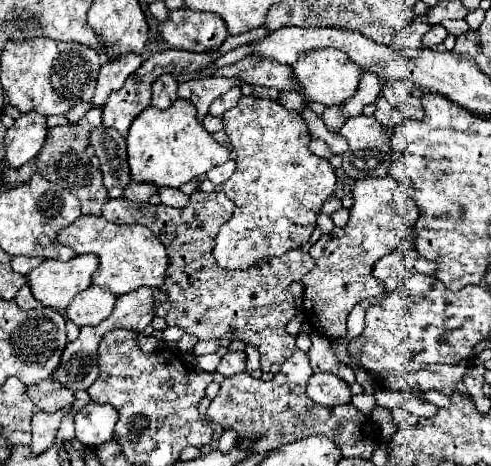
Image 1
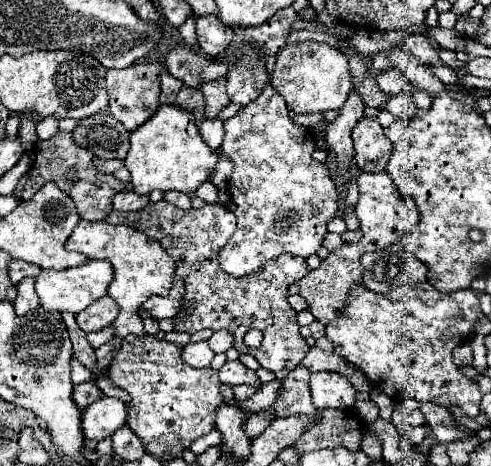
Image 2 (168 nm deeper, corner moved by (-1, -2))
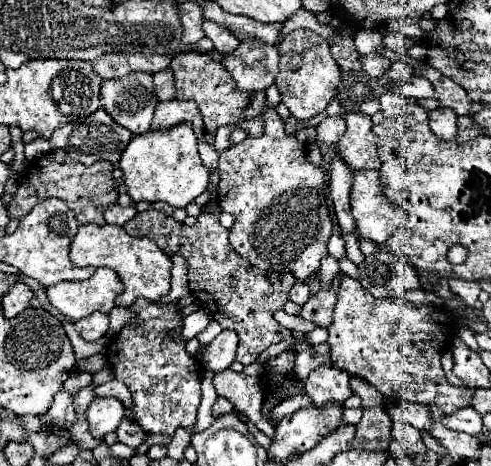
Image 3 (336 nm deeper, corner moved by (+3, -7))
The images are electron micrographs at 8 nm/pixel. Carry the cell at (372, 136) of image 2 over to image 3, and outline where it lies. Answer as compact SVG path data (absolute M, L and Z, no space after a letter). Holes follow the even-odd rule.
M348 113L346 115L346 131L338 141L338 153L346 163L350 163L352 169L380 169L380 159L378 159L378 147L376 147L376 135L372 133L372 121L364 113Z

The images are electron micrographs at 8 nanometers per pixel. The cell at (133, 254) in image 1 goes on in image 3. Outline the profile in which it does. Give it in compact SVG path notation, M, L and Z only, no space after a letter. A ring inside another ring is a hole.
M80 225L78 233L70 243L70 259L78 267L110 267L122 281L124 289L118 293L118 307L132 307L138 297L148 301L160 301L170 291L170 269L172 261L164 255L154 241L132 237L122 227L114 225Z

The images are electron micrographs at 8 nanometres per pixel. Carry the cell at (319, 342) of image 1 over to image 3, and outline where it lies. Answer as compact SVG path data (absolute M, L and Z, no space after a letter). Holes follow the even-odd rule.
M328 343L310 345L306 351L300 351L296 355L294 373L298 375L298 381L306 381L310 371L314 371L314 369L318 369L322 365L334 365L332 359L330 359L330 347L328 347Z

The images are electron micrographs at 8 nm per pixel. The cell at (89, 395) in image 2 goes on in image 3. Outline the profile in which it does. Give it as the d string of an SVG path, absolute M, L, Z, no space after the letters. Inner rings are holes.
M108 381L108 383L102 383L102 385L96 385L94 387L94 395L96 397L118 397L126 407L132 405L132 397L130 397L130 391L124 383L120 381Z

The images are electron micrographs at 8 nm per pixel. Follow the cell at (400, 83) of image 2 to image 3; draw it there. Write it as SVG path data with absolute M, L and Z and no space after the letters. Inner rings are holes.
M366 55L362 57L362 65L364 65L364 71L368 77L372 79L382 79L386 75L386 69L390 67L390 59L386 57L376 57L376 55Z

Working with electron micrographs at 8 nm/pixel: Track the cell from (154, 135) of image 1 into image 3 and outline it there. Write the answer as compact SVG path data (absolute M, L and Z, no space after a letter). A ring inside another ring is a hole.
M190 123L170 129L152 129L146 135L134 135L124 149L118 167L122 169L128 195L138 201L166 201L172 207L186 207L208 187L208 169L198 153L198 139Z

